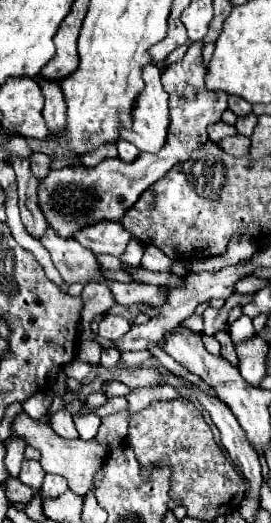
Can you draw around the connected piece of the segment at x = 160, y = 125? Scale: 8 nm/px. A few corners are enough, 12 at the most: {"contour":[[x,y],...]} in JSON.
{"contour":[[157,65],[143,67],[129,129],[121,139],[157,153],[167,137],[167,93]]}

